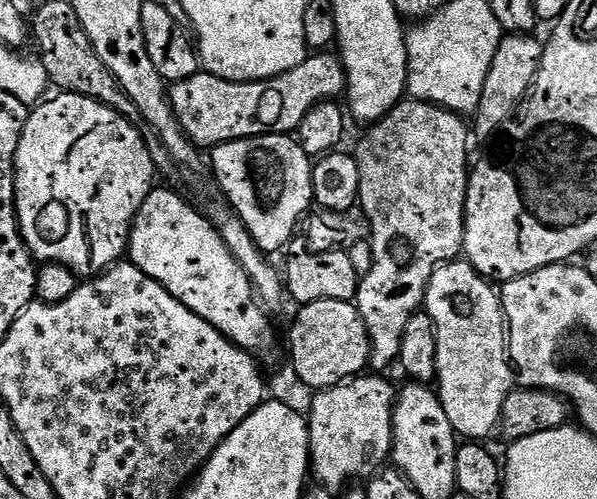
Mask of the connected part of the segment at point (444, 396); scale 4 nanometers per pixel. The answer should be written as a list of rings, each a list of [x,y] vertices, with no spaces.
[[[447,262],[434,269],[430,285],[426,291],[426,302],[424,311],[430,317],[434,324],[434,333],[436,334],[436,366],[438,367],[438,375],[436,377],[436,391],[440,402],[444,406],[444,414],[448,414],[448,422],[452,422],[455,433],[459,437],[465,438],[470,442],[486,442],[493,432],[499,431],[502,423],[502,411],[504,410],[504,402],[508,398],[508,394],[514,391],[516,387],[516,373],[510,362],[510,346],[508,343],[508,325],[506,315],[502,313],[502,298],[496,291],[495,285],[491,281],[482,277],[469,262]]]

